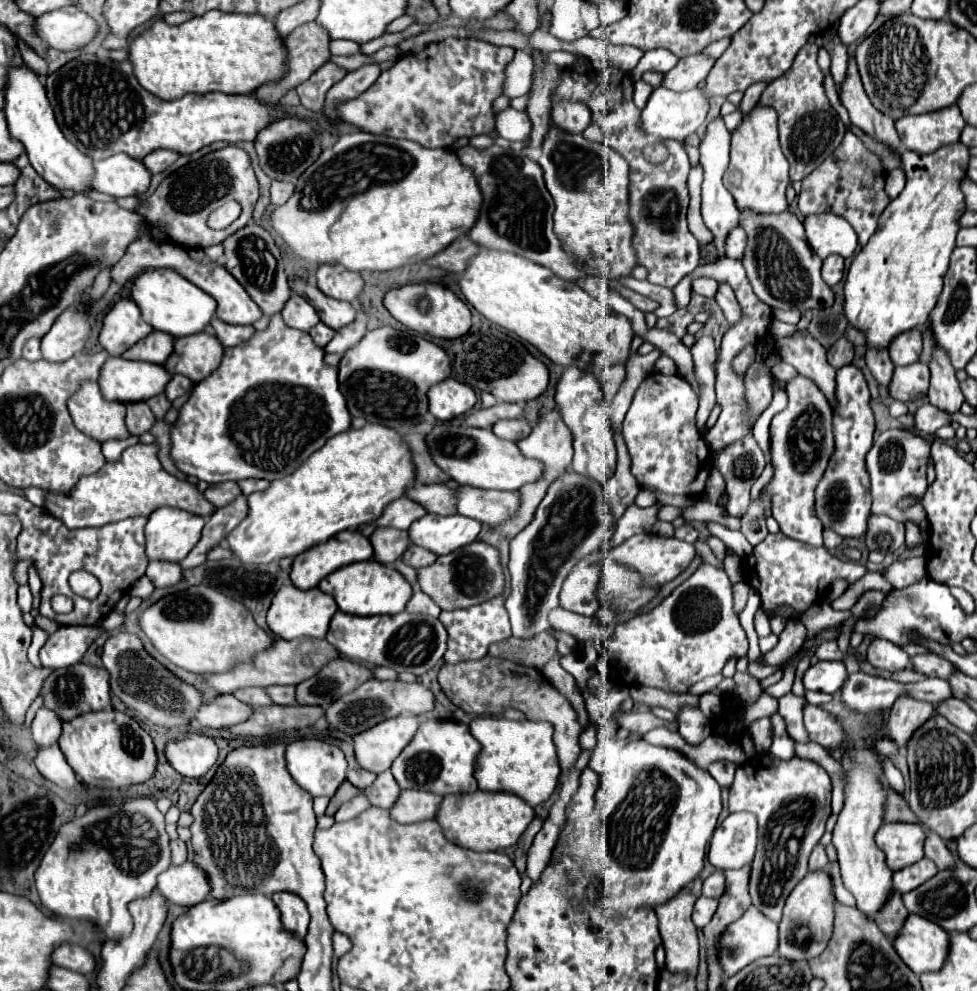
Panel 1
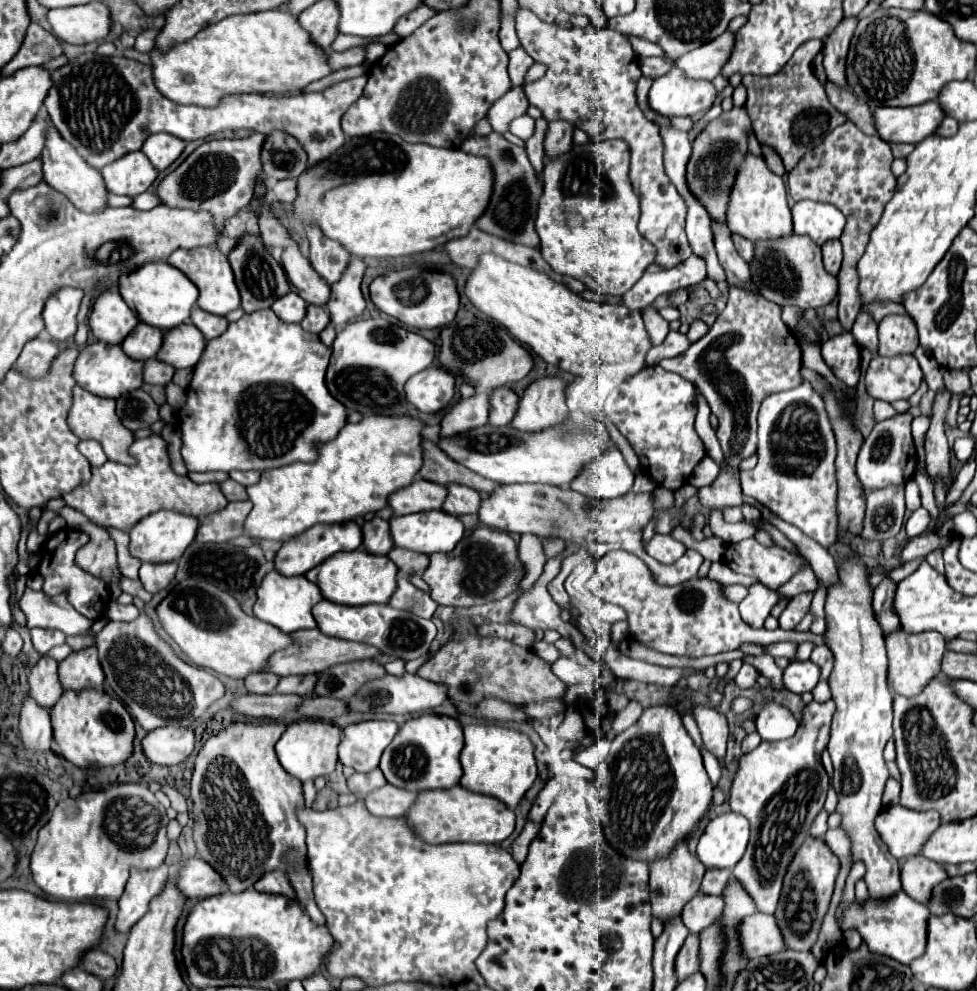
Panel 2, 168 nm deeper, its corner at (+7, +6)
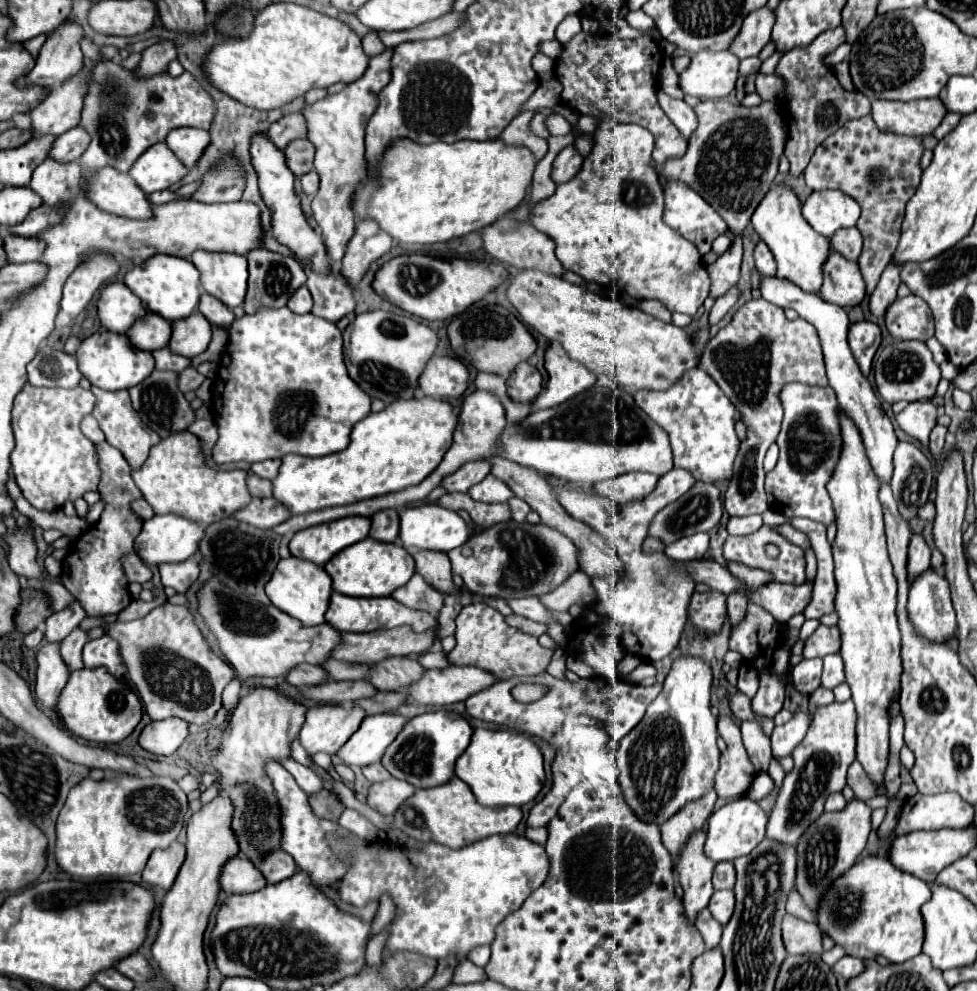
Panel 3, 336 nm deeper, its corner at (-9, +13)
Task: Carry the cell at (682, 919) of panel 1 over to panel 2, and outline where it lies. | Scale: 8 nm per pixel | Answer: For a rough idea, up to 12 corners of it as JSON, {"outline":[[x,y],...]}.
{"outline":[[686,840],[650,864],[652,914],[672,918],[698,894],[704,864]]}

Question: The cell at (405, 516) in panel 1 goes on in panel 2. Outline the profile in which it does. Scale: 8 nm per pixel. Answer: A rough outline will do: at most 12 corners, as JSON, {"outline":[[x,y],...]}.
{"outline":[[418,478],[394,492],[394,516],[442,510],[446,486]]}

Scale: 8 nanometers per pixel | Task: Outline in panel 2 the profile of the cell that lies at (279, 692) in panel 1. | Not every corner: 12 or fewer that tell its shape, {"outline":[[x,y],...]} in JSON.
{"outline":[[284,676],[278,694],[310,694],[316,676]]}

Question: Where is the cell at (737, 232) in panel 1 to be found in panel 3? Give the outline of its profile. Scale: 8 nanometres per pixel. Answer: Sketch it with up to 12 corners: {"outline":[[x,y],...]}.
{"outline":[[764,241],[756,243],[754,259],[762,275],[776,275],[774,255]]}

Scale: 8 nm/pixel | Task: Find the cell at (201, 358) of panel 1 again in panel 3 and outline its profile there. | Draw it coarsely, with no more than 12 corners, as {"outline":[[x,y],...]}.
{"outline":[[198,311],[172,323],[170,349],[188,359],[206,351],[212,325]]}

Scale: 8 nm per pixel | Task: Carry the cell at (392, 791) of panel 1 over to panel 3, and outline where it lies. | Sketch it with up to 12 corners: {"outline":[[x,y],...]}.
{"outline":[[382,763],[362,769],[370,783],[390,779],[392,775]]}

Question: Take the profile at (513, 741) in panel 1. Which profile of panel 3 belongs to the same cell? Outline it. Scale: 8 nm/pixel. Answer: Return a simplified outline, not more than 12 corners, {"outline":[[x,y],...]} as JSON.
{"outline":[[474,729],[456,775],[488,807],[530,803],[546,779],[530,737]]}

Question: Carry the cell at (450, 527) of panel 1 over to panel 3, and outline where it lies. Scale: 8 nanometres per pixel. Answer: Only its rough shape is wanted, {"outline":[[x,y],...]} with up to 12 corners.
{"outline":[[442,505],[400,511],[400,543],[444,551],[470,537]]}

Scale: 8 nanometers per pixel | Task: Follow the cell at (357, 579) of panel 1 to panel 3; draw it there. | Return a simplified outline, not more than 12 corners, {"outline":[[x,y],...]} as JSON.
{"outline":[[364,539],[324,569],[334,591],[386,597],[414,575],[400,543]]}

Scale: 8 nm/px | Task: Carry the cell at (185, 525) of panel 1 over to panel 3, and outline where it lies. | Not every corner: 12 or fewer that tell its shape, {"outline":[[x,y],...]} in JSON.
{"outline":[[176,513],[144,521],[136,553],[148,565],[198,553],[204,527]]}

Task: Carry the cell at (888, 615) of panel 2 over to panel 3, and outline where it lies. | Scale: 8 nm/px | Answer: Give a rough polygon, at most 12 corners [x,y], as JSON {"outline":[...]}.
{"outline":[[920,535],[908,545],[908,583],[930,567],[930,549]]}

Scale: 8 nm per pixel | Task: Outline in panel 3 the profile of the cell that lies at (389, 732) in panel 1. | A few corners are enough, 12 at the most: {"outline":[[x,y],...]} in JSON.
{"outline":[[366,715],[338,751],[346,765],[366,767],[384,757],[408,719]]}

